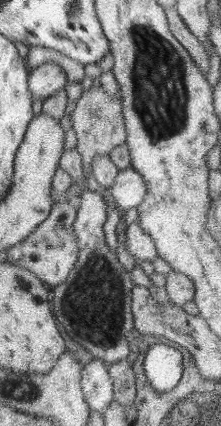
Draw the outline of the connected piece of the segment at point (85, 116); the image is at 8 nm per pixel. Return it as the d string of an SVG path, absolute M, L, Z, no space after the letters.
M100 86L86 90L82 93L80 99L76 101L70 109L73 120L73 128L77 134L77 151L81 154L83 162L83 176L78 183L74 183L66 193L63 194L69 203L79 202L80 196L86 190L88 176L87 172L91 172L91 162L98 155L107 155L115 149L116 146L125 143L125 122L123 117L123 107L119 104L120 95L112 99L108 93Z

